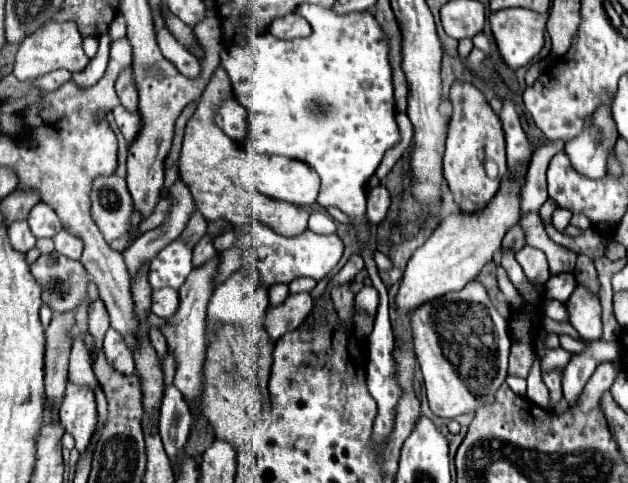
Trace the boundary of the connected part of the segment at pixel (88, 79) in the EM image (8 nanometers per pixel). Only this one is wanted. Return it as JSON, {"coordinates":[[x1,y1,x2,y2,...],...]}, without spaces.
{"coordinates":[[105,31,101,37,99,37,99,51,97,55,89,61,89,65,79,71,79,73,73,73,73,83,77,87,89,87,89,85,95,85,105,69,107,69,107,61,109,61,109,49,111,49,111,37,109,37,109,31]]}

